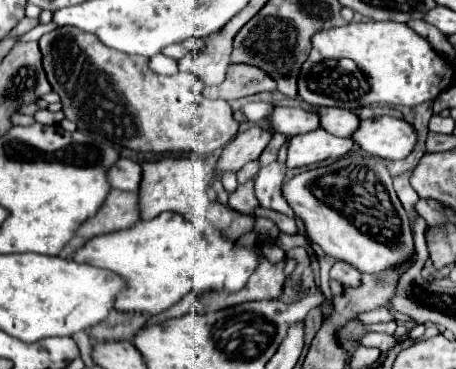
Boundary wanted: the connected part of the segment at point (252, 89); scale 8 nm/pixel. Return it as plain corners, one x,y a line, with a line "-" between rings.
230,65
226,79
216,87
206,87
204,95
208,99
234,101
262,91
276,91
276,81
264,71
250,65

